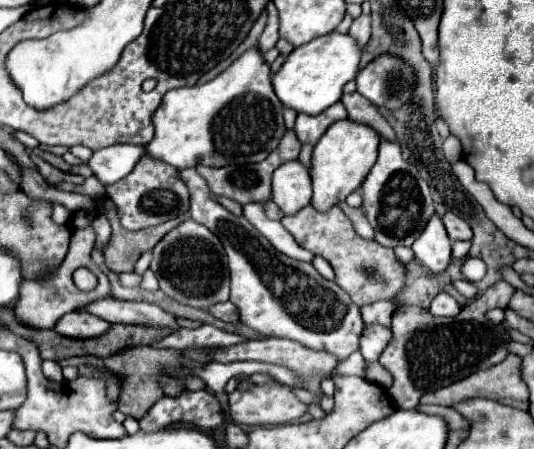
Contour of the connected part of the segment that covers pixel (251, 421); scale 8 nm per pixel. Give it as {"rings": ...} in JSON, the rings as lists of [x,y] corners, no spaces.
{"rings":[[[268,382],[268,384],[252,384],[246,390],[234,390],[228,394],[228,410],[226,418],[234,424],[248,424],[248,426],[274,426],[274,424],[288,424],[302,414],[308,412],[308,404],[300,402],[292,388],[278,384],[278,382]]]}

